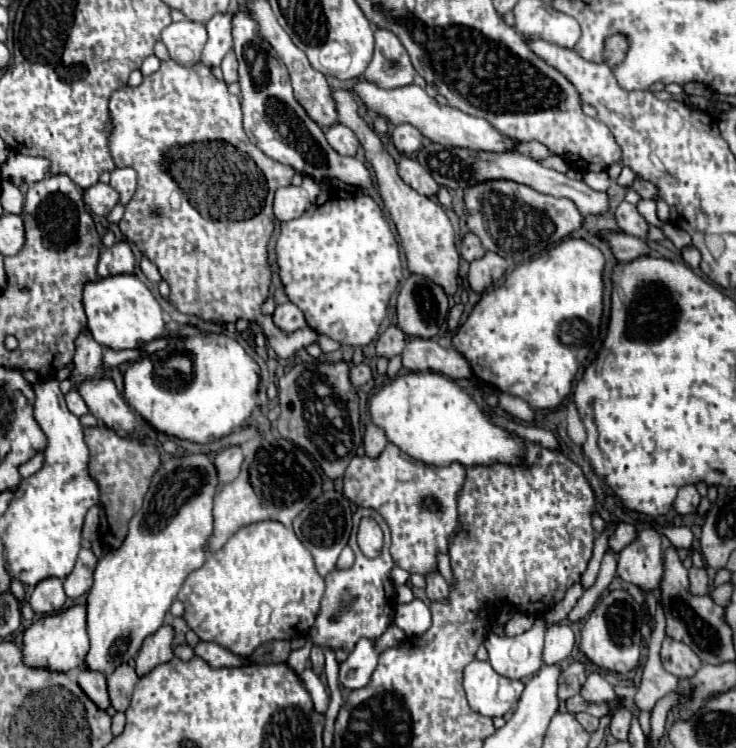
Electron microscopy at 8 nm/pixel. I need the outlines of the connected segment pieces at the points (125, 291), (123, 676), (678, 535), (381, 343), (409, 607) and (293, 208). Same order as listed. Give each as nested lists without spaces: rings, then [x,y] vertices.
[[[120,274],[88,282],[84,286],[84,312],[88,318],[88,330],[92,338],[112,350],[128,350],[148,344],[164,334],[162,308],[152,292],[134,274]]]
[[[122,664],[108,676],[108,694],[116,712],[126,712],[130,706],[134,684],[138,682],[138,674],[132,666]]]
[[[664,528],[662,534],[672,542],[674,548],[690,548],[692,546],[692,532],[690,528]]]
[[[390,326],[388,330],[384,330],[376,342],[376,358],[394,358],[398,354],[402,354],[406,346],[406,340],[404,340],[404,334],[400,328],[396,326]]]
[[[412,600],[408,604],[400,604],[396,608],[396,616],[394,616],[394,624],[400,626],[408,636],[420,636],[430,628],[432,622],[432,614],[428,604],[424,604],[422,600]]]
[[[304,178],[300,186],[278,188],[274,198],[274,216],[280,222],[298,218],[316,200],[318,192],[320,192],[320,186],[310,178]]]

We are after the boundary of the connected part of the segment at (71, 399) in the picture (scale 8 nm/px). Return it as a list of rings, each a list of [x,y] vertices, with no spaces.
[[[72,388],[72,390],[65,395],[65,401],[68,409],[77,417],[84,415],[84,412],[88,412],[88,408],[86,408],[86,404],[82,402],[82,396],[78,394],[76,388]]]

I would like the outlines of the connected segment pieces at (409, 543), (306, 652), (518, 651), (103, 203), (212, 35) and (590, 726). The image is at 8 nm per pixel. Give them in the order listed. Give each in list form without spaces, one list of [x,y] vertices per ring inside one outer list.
[[[388,444],[378,458],[370,458],[370,456],[352,458],[344,474],[344,494],[356,506],[378,510],[390,526],[390,532],[392,532],[390,552],[396,564],[408,570],[410,574],[426,576],[426,574],[438,572],[438,554],[448,554],[450,538],[454,538],[454,534],[462,530],[462,522],[458,514],[458,492],[462,490],[464,482],[466,482],[466,468],[462,464],[452,464],[450,468],[428,466],[410,458],[402,450],[398,450],[398,446]]]
[[[306,638],[304,648],[292,650],[290,652],[287,664],[298,675],[300,675],[306,669],[306,663],[310,655],[310,648],[312,648],[312,642],[310,642],[310,638]]]
[[[536,620],[528,632],[512,638],[490,632],[484,640],[484,646],[490,654],[492,668],[500,676],[512,680],[526,680],[538,674],[542,668],[544,634],[546,624],[542,620]]]
[[[98,182],[84,190],[84,202],[90,206],[92,214],[106,216],[118,204],[118,194],[108,184]]]
[[[234,8],[226,14],[216,14],[208,24],[208,42],[202,50],[202,64],[214,68],[220,66],[222,58],[232,50],[232,14]]]
[[[580,712],[580,714],[576,714],[576,720],[584,726],[584,730],[586,732],[596,732],[598,730],[598,718],[594,718],[594,716],[590,716],[590,714],[584,714],[584,712]]]

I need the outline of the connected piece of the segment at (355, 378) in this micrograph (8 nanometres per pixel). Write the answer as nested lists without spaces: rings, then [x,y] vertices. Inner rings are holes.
[[[358,364],[358,366],[350,366],[350,382],[352,386],[364,386],[368,380],[372,378],[372,370],[366,364]]]

